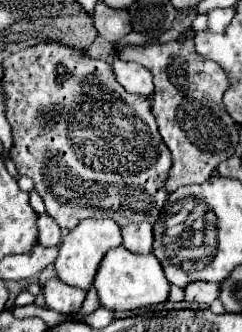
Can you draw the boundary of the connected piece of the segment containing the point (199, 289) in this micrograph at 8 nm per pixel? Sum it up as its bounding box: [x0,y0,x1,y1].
[185,282,221,304]

